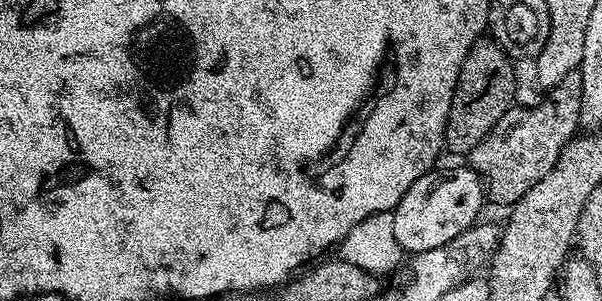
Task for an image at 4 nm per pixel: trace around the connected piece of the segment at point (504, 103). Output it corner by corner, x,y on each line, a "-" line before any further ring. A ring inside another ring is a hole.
479,39
468,51
456,79
446,120
445,148
468,155
492,131
494,124
515,104
514,61
493,39

